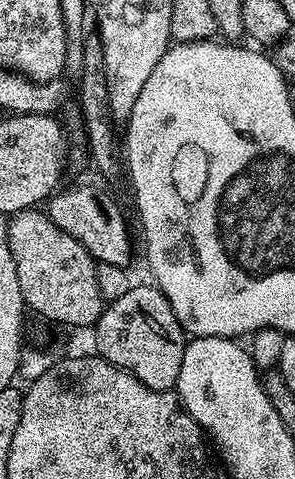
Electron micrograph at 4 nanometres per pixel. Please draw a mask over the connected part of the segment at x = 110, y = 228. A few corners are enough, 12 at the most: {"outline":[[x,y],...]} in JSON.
{"outline":[[99,187],[56,190],[53,225],[96,264],[130,268],[122,209]]}

